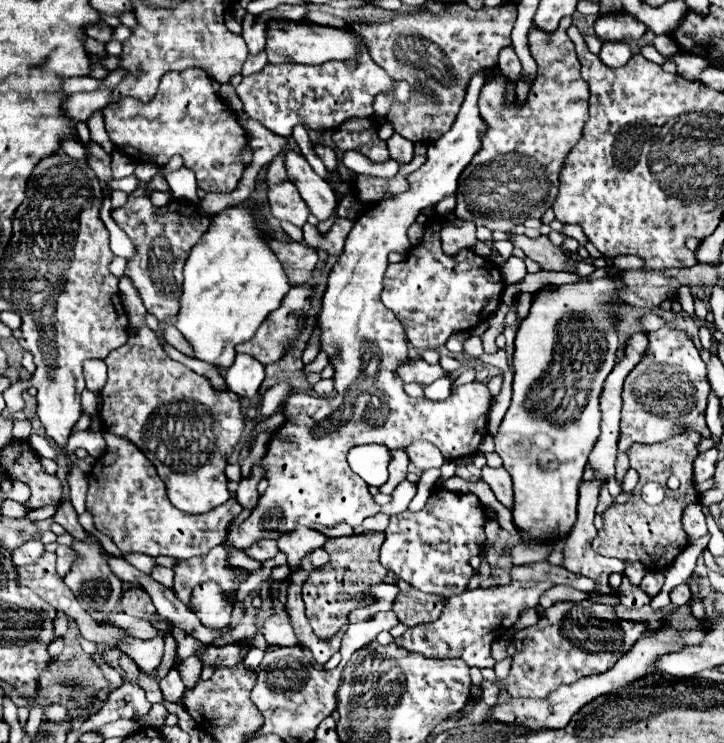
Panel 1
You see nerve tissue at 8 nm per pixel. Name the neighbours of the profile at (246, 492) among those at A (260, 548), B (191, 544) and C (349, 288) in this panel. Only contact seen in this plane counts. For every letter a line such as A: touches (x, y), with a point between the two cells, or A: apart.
A: apart
B: touches (238, 502)
C: touches (262, 470)

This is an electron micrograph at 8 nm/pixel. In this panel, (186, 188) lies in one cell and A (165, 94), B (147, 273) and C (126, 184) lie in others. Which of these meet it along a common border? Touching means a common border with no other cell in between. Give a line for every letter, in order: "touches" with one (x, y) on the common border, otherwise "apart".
A: touches (193, 173)
B: touches (185, 202)
C: apart

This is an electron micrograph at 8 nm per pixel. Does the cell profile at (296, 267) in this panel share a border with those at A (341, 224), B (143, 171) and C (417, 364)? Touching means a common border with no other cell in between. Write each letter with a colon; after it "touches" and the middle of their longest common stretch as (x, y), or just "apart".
A: touches (309, 245)
B: apart
C: apart

